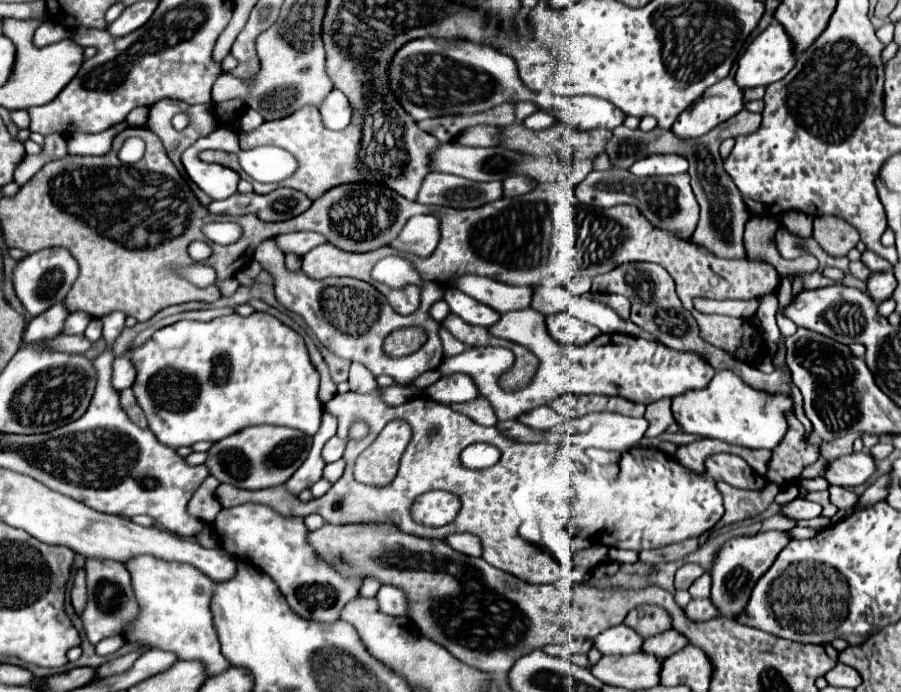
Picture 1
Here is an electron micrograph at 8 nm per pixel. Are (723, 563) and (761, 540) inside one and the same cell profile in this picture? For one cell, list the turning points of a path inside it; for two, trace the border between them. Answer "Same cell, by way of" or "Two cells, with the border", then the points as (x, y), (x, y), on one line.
Same cell, by way of (734, 555)

